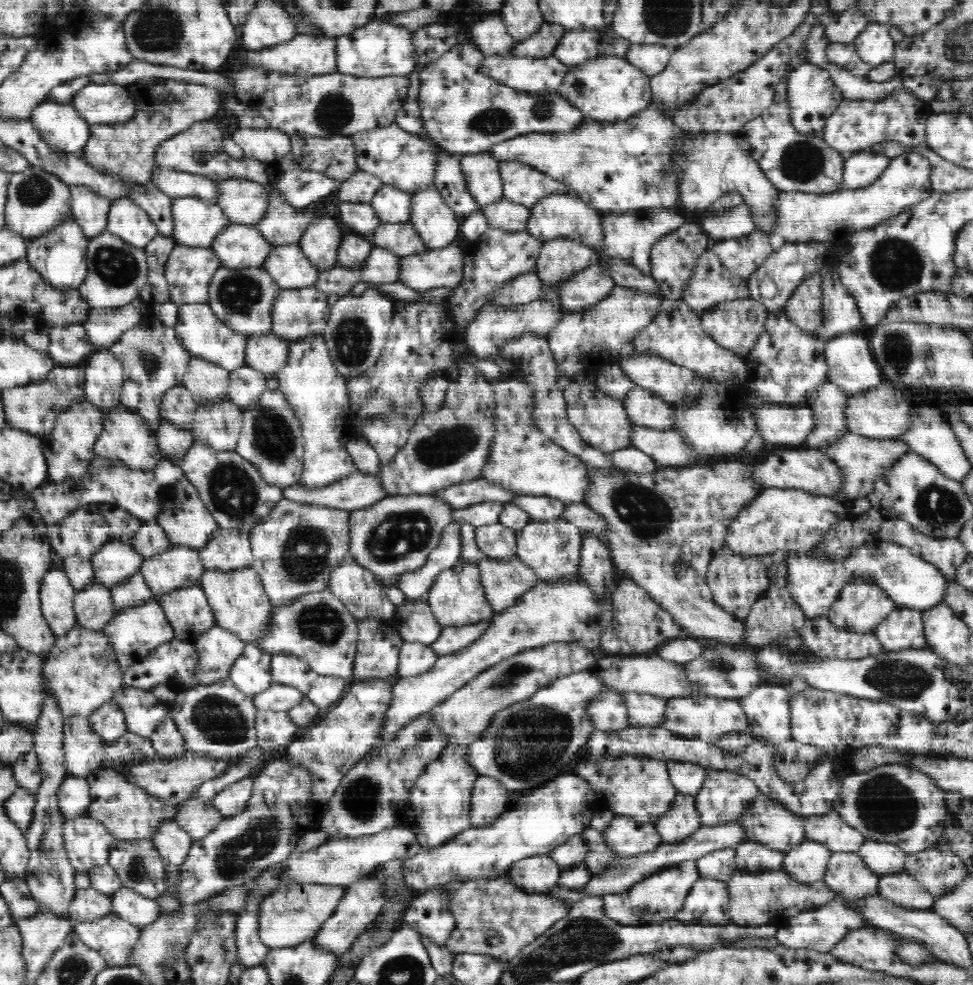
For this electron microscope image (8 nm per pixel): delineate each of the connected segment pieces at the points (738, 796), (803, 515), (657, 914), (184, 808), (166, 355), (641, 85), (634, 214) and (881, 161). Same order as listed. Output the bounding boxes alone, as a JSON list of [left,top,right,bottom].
[[695,770,759,826],[725,488,848,557],[602,860,699,925],[175,798,224,840],[109,313,191,432],[557,56,653,122],[602,209,686,275],[842,150,890,190]]

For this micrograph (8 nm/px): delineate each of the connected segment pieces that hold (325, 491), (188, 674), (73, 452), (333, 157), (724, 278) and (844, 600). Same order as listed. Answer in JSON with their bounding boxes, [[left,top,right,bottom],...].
[[281,470,386,512],[123,638,199,693],[42,398,104,482],[290,136,358,181],[682,252,750,314],[827,577,896,633]]

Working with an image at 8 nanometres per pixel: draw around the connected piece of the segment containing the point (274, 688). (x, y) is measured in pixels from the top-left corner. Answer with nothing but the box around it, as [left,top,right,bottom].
[253,684,304,712]

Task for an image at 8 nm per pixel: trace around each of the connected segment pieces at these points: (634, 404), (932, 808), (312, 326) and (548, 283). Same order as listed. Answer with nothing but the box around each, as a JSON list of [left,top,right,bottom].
[[622,385,677,429],[833,765,951,855],[270,287,330,342],[537,239,595,304]]

